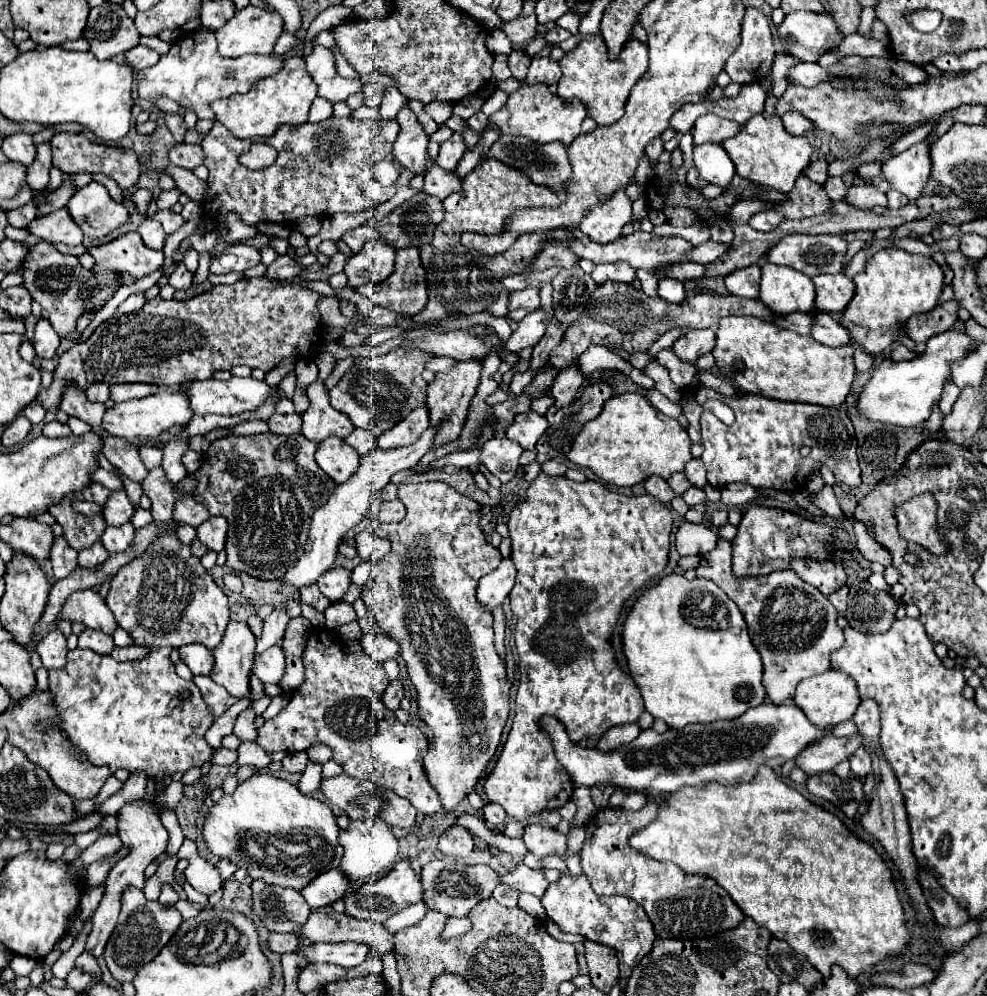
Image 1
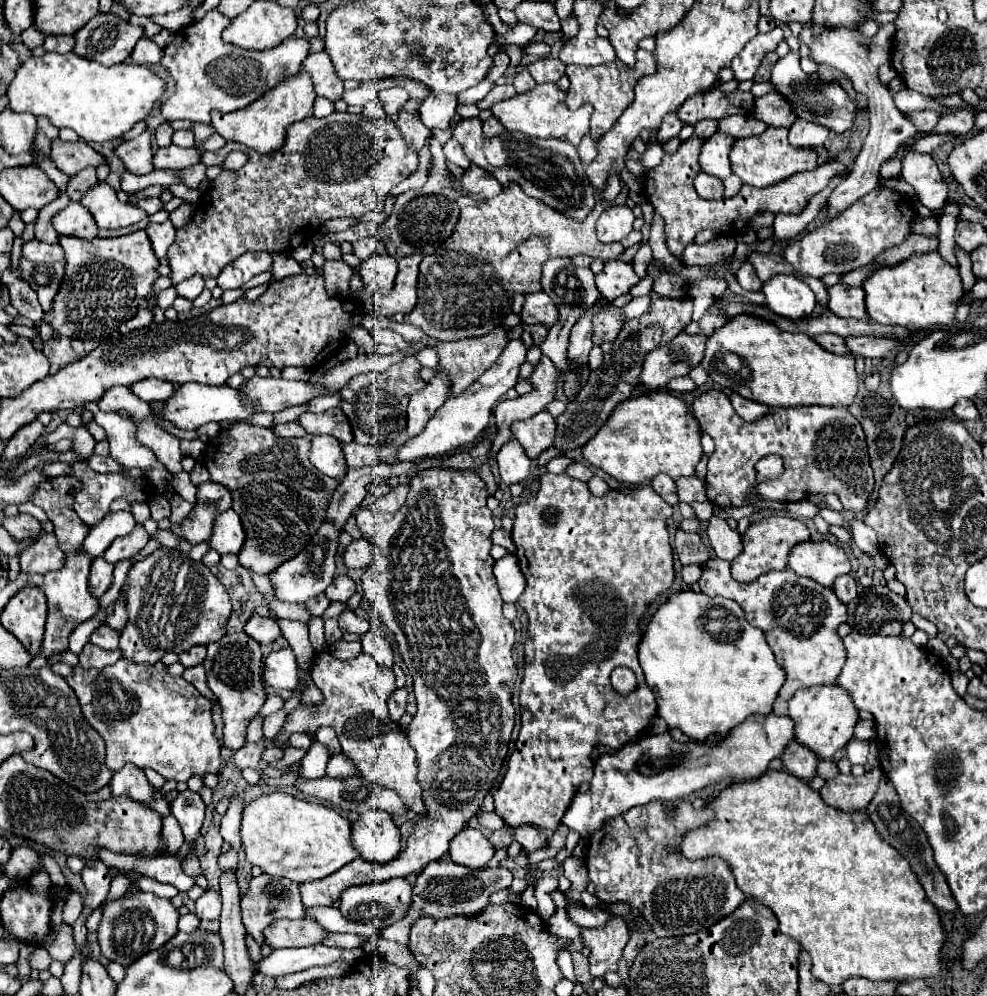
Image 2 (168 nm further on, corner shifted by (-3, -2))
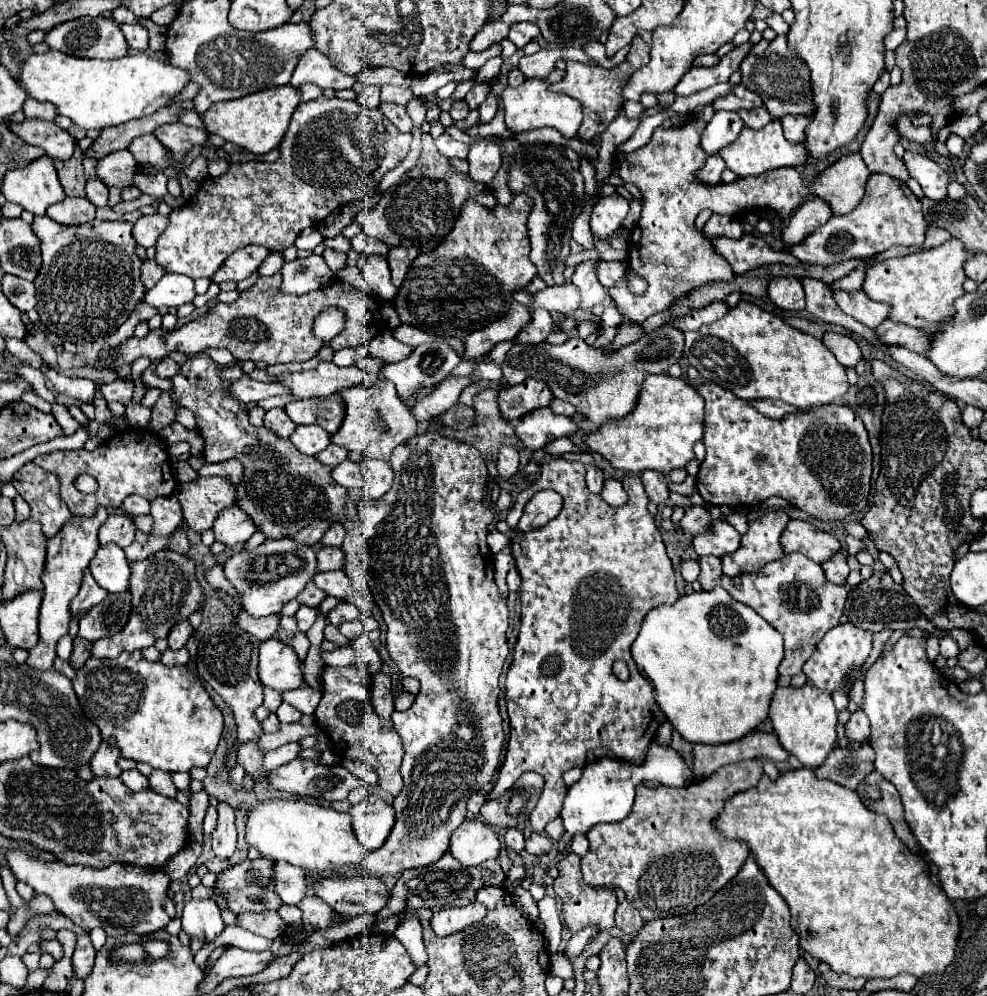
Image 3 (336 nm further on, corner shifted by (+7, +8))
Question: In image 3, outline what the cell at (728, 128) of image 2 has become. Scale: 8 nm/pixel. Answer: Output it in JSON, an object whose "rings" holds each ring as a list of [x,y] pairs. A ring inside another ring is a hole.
{"rings":[[[762,106],[762,108],[754,108],[754,110],[738,110],[738,114],[740,114],[740,118],[744,120],[744,126],[754,128],[754,130],[758,130],[758,128],[762,128],[762,126],[766,126],[768,122],[774,120],[764,106]]]}

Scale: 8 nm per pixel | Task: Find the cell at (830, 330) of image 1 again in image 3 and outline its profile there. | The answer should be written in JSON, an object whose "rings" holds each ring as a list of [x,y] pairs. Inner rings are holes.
{"rings":[[[884,320],[884,324],[880,324],[880,328],[874,328],[874,334],[886,346],[904,346],[904,348],[918,352],[918,354],[924,354],[928,350],[928,344],[930,344],[928,334],[920,332],[918,328],[898,324],[892,320]]]}

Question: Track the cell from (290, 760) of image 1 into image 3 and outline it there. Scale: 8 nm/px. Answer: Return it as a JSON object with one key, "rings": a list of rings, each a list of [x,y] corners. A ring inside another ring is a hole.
{"rings":[[[282,702],[282,704],[280,704],[280,708],[276,710],[276,716],[278,716],[278,720],[280,720],[280,722],[296,722],[296,720],[300,720],[302,712],[298,712],[294,706],[290,706],[290,704]]]}

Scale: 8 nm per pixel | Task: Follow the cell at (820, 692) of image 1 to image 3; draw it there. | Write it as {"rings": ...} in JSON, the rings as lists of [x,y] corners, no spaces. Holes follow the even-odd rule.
{"rings":[[[804,684],[800,688],[796,686],[778,686],[768,714],[774,732],[780,740],[780,744],[796,756],[806,768],[818,768],[826,756],[832,752],[832,746],[836,742],[836,726],[838,726],[838,710],[832,702],[830,692],[824,692],[812,684]]]}

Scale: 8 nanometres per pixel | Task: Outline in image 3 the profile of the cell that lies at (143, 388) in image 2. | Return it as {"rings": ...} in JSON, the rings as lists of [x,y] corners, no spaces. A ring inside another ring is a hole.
{"rings":[[[166,358],[166,360],[162,360],[156,368],[154,368],[154,372],[156,372],[156,376],[160,376],[160,378],[172,378],[176,372],[180,370],[180,366],[172,360],[172,358]]]}

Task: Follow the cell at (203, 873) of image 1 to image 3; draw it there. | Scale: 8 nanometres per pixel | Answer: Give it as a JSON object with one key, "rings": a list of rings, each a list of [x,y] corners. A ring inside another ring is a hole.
{"rings":[[[212,898],[186,902],[182,910],[182,928],[190,936],[202,936],[204,942],[214,940],[224,930],[220,908]]]}

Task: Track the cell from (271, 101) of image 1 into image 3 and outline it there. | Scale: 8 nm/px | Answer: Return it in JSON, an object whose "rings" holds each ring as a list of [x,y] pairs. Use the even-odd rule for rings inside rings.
{"rings":[[[284,84],[284,88],[266,88],[264,92],[254,92],[252,96],[244,96],[240,100],[228,100],[214,104],[204,112],[202,120],[210,134],[222,136],[226,142],[232,142],[252,154],[268,154],[270,150],[278,148],[292,112],[300,104],[300,90],[292,84]]]}

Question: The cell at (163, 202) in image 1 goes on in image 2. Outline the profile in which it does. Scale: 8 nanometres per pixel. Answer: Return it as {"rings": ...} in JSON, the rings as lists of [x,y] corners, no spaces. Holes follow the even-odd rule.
{"rings":[[[140,198],[140,200],[136,200],[136,206],[142,208],[142,210],[146,210],[148,216],[164,208],[164,204],[160,202],[160,198]]]}

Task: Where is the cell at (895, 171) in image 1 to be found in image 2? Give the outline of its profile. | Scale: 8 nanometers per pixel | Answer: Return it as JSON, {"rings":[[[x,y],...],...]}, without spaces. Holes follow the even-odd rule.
{"rings":[[[910,152],[904,156],[902,160],[904,168],[902,168],[902,178],[916,190],[920,202],[930,208],[930,210],[940,210],[944,208],[946,200],[948,200],[948,184],[942,180],[942,174],[934,162],[934,158],[930,154],[918,154],[918,152]]]}

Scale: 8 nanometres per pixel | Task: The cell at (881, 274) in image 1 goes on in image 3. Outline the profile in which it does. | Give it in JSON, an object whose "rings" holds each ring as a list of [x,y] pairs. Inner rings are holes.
{"rings":[[[952,238],[944,242],[942,246],[920,250],[904,258],[888,258],[882,262],[876,262],[866,270],[866,278],[862,284],[862,290],[870,300],[884,302],[890,306],[890,320],[928,330],[930,326],[936,326],[938,322],[950,320],[956,312],[954,300],[964,294],[962,282],[966,278],[964,274],[964,262],[968,258],[968,252],[960,244],[960,240]]]}

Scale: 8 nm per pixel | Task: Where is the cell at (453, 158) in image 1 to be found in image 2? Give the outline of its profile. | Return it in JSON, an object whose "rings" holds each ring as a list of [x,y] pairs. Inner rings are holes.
{"rings":[[[450,138],[450,140],[444,144],[444,154],[446,154],[446,160],[448,160],[448,162],[452,162],[452,164],[464,168],[464,170],[470,166],[470,160],[466,158],[466,154],[464,154],[464,150],[462,150],[462,146],[458,144],[456,138]]]}

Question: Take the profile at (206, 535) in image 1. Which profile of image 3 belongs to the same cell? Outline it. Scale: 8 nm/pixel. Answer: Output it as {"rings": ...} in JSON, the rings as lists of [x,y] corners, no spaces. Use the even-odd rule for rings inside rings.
{"rings":[[[236,506],[236,508],[226,508],[224,512],[220,512],[220,516],[216,518],[216,524],[212,526],[214,530],[214,538],[216,542],[222,542],[226,546],[242,546],[254,532],[256,526],[254,522]]]}

